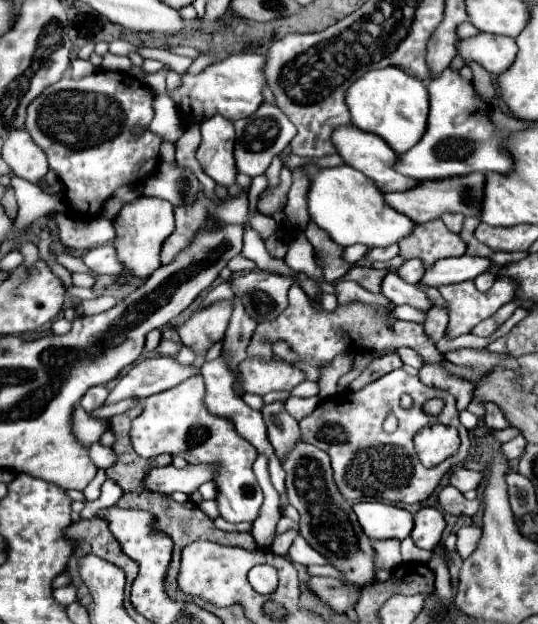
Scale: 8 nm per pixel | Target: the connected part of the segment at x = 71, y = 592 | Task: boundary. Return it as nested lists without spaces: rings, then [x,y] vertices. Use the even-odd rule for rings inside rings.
[[[66,585],[66,587],[60,587],[54,591],[54,599],[62,605],[62,607],[68,607],[70,603],[76,601],[76,587],[72,585]]]

